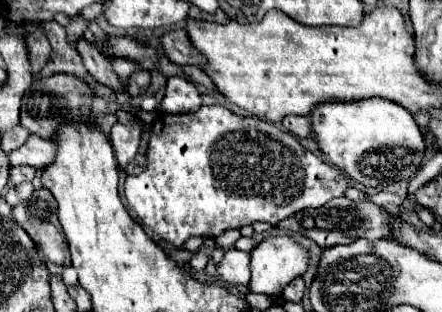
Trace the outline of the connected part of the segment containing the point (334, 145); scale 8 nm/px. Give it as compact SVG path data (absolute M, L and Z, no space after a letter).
M372 97L352 103L322 103L310 115L320 153L350 179L366 187L386 187L410 179L424 159L424 135L412 113L392 101Z

